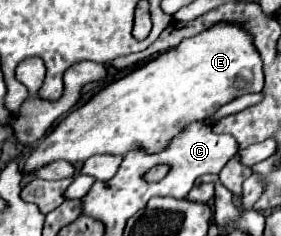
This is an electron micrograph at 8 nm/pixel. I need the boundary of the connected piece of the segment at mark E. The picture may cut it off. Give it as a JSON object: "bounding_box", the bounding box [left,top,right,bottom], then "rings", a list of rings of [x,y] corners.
{"bounding_box":[23,24,263,174],"rings":[[[219,24],[213,26],[193,38],[183,40],[177,48],[159,54],[149,60],[141,68],[133,70],[125,78],[109,84],[99,94],[95,94],[87,104],[75,108],[67,118],[63,118],[47,138],[41,138],[33,154],[27,158],[23,174],[33,174],[35,170],[57,162],[67,160],[71,164],[83,164],[87,158],[95,154],[117,154],[125,156],[129,150],[145,148],[149,152],[163,150],[169,144],[169,138],[179,134],[185,126],[197,120],[207,120],[213,112],[217,112],[223,104],[249,94],[259,92],[263,88],[263,62],[259,52],[253,46],[253,40],[245,30],[235,24]]]}

